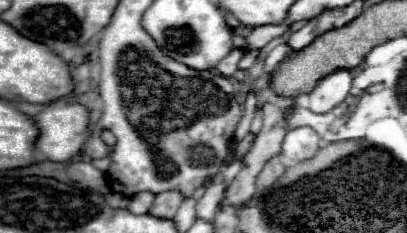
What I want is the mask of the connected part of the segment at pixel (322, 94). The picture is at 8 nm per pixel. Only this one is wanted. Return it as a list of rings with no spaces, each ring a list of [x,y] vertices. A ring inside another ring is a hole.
[[[337,69],[327,77],[319,79],[313,91],[309,93],[309,109],[315,113],[327,113],[339,105],[351,89],[353,75],[347,69]]]

